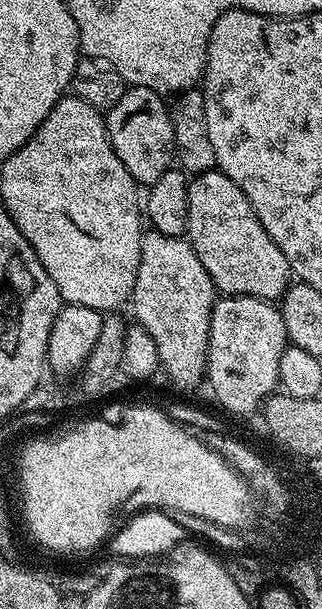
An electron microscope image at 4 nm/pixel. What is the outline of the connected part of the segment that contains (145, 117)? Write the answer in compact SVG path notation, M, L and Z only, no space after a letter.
M128 86L121 101L117 101L117 105L106 112L105 118L109 141L117 157L121 157L121 165L129 169L136 184L156 183L166 171L172 170L173 160L176 158L175 142L169 103L164 96L153 89Z

